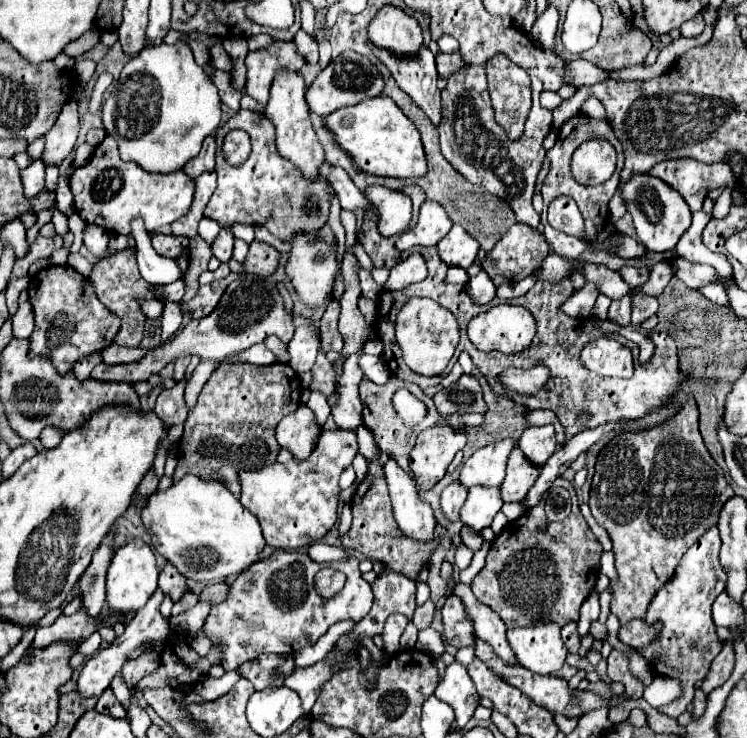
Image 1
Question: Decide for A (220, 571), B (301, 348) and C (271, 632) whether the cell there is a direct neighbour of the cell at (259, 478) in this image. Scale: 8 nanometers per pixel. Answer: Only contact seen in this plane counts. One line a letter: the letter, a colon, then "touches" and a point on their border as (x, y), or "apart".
A: touches (255, 518)
B: apart
C: touches (290, 550)

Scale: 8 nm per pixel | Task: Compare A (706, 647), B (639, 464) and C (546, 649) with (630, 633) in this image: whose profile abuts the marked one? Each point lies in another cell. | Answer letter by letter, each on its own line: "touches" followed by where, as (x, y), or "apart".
A: touches (654, 636)
B: touches (632, 619)
C: apart

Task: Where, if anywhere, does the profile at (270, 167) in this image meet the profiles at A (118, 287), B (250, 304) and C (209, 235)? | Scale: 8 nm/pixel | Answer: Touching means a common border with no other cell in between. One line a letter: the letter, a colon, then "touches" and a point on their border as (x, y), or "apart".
A: apart
B: apart
C: touches (214, 220)

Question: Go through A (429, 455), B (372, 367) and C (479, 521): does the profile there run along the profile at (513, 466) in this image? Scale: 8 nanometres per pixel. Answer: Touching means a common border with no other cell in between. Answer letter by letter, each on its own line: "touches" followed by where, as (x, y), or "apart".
A: apart
B: apart
C: touches (500, 495)

